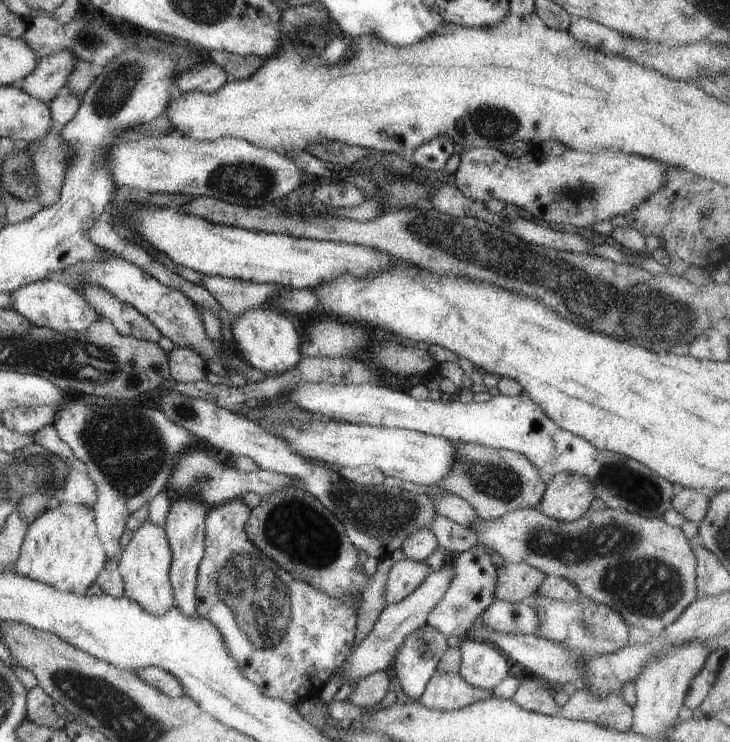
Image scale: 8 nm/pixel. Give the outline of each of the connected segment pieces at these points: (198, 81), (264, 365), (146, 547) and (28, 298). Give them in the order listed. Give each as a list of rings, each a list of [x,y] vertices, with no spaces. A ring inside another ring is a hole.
[[[209,58],[203,59],[200,64],[194,64],[188,72],[178,74],[174,80],[176,92],[186,94],[186,92],[204,92],[204,94],[214,94],[220,90],[229,76],[222,66]]]
[[[252,308],[246,310],[243,316],[233,318],[231,329],[234,341],[250,366],[262,370],[264,374],[281,375],[294,368],[302,358],[300,354],[300,338],[296,333],[294,324],[278,310]]]
[[[146,520],[140,528],[132,532],[132,538],[119,558],[119,569],[123,578],[125,595],[138,602],[148,614],[160,616],[174,608],[173,586],[170,582],[172,549],[166,530]]]
[[[40,279],[21,286],[10,293],[12,308],[30,320],[33,325],[50,328],[56,332],[82,331],[99,319],[98,312],[70,286],[57,280]]]

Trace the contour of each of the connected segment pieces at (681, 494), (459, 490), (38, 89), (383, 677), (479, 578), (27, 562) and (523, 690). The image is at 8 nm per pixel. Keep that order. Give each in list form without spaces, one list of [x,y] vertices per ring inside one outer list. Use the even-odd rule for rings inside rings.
[[[677,488],[672,498],[672,509],[677,510],[686,521],[692,521],[701,524],[708,512],[710,498],[700,489]]]
[[[465,441],[456,442],[458,454],[452,472],[438,486],[468,502],[482,520],[494,520],[510,511],[534,508],[542,500],[547,478],[530,459],[519,452],[494,449]]]
[[[70,50],[39,58],[36,68],[22,78],[22,90],[44,103],[49,103],[64,90],[77,58]]]
[[[376,671],[359,680],[354,692],[347,699],[356,706],[375,707],[386,696],[390,686],[391,671]]]
[[[478,544],[460,553],[454,566],[456,574],[454,574],[454,578],[447,587],[442,600],[428,614],[427,623],[447,637],[454,635],[463,639],[466,637],[467,630],[470,630],[476,616],[496,600],[494,590],[496,590],[498,574],[487,548]]]
[[[61,502],[54,508],[45,509],[29,522],[18,562],[12,570],[20,576],[50,584],[62,592],[74,592],[80,596],[86,594],[107,560],[95,516],[92,507],[77,502]]]
[[[526,675],[512,700],[524,710],[544,715],[557,715],[560,706],[555,702],[554,697],[553,690],[544,688],[536,676]]]

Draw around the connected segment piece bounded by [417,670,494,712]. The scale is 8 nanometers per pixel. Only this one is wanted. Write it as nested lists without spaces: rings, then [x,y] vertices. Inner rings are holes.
[[[438,672],[428,680],[422,696],[417,700],[432,710],[460,710],[478,700],[486,700],[493,696],[493,690],[484,690],[470,686],[459,672]]]

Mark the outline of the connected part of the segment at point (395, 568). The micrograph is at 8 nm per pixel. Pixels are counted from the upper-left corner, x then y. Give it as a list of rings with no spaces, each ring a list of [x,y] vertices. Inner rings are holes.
[[[405,558],[394,562],[388,574],[386,590],[384,590],[385,604],[406,598],[424,582],[430,573],[431,570],[426,561],[416,562]]]

